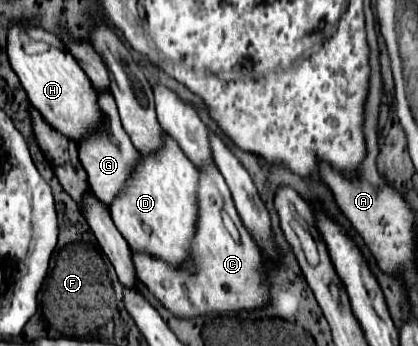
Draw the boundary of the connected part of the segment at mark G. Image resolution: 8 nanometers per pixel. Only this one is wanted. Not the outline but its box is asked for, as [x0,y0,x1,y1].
[78,93,138,205]

